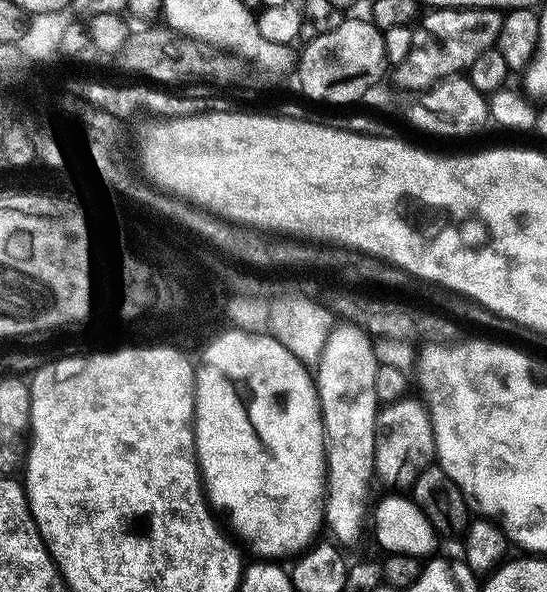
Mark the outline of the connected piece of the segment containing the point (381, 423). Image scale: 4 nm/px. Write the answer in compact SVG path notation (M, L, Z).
M405 398L383 405L376 414L376 476L384 484L393 484L393 489L404 490L422 474L422 470L433 467L436 460L436 439L432 429L432 416L423 399Z

